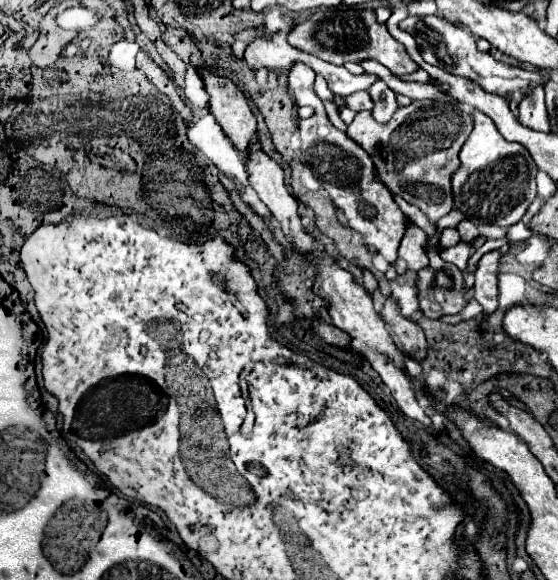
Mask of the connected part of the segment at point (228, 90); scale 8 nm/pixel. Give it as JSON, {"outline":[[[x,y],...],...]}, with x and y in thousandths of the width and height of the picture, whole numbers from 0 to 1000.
{"outline":[[[375,121],[360,124],[367,159],[375,162],[375,190],[421,259],[439,269],[446,252],[461,245],[461,210],[432,155],[410,138]]]}

